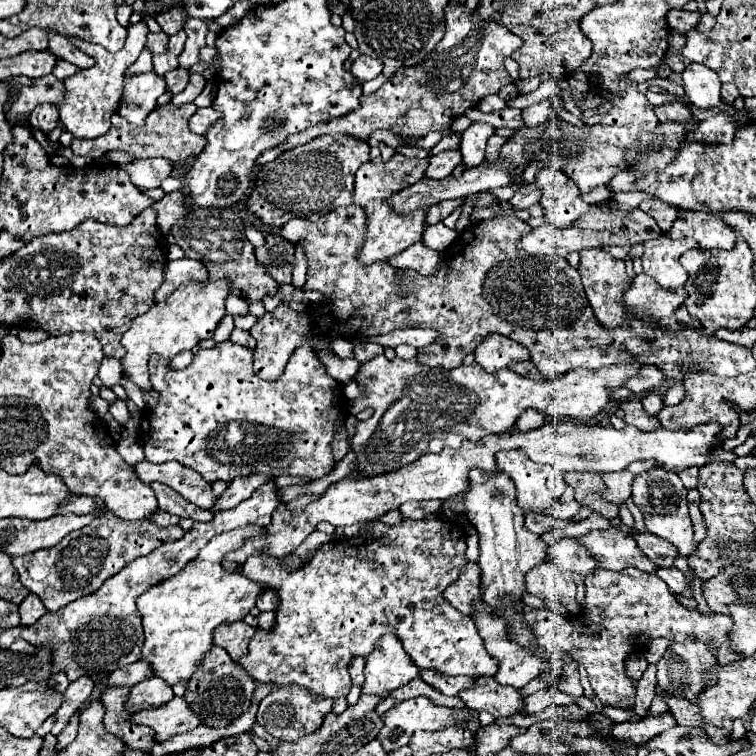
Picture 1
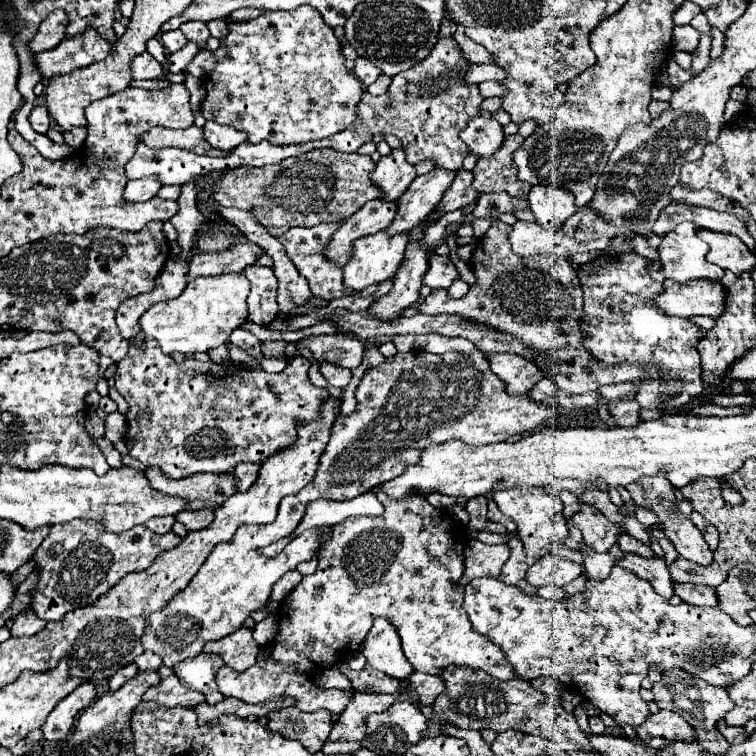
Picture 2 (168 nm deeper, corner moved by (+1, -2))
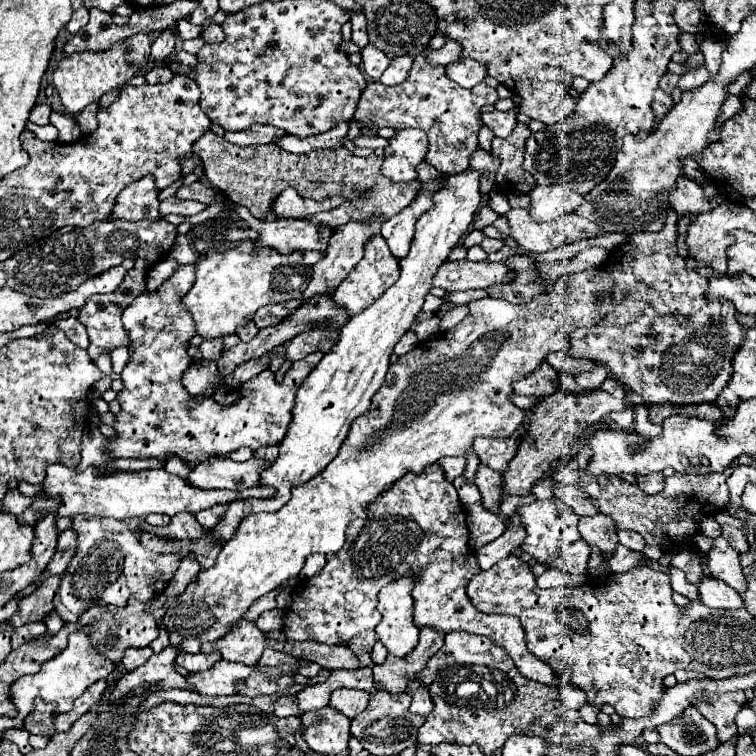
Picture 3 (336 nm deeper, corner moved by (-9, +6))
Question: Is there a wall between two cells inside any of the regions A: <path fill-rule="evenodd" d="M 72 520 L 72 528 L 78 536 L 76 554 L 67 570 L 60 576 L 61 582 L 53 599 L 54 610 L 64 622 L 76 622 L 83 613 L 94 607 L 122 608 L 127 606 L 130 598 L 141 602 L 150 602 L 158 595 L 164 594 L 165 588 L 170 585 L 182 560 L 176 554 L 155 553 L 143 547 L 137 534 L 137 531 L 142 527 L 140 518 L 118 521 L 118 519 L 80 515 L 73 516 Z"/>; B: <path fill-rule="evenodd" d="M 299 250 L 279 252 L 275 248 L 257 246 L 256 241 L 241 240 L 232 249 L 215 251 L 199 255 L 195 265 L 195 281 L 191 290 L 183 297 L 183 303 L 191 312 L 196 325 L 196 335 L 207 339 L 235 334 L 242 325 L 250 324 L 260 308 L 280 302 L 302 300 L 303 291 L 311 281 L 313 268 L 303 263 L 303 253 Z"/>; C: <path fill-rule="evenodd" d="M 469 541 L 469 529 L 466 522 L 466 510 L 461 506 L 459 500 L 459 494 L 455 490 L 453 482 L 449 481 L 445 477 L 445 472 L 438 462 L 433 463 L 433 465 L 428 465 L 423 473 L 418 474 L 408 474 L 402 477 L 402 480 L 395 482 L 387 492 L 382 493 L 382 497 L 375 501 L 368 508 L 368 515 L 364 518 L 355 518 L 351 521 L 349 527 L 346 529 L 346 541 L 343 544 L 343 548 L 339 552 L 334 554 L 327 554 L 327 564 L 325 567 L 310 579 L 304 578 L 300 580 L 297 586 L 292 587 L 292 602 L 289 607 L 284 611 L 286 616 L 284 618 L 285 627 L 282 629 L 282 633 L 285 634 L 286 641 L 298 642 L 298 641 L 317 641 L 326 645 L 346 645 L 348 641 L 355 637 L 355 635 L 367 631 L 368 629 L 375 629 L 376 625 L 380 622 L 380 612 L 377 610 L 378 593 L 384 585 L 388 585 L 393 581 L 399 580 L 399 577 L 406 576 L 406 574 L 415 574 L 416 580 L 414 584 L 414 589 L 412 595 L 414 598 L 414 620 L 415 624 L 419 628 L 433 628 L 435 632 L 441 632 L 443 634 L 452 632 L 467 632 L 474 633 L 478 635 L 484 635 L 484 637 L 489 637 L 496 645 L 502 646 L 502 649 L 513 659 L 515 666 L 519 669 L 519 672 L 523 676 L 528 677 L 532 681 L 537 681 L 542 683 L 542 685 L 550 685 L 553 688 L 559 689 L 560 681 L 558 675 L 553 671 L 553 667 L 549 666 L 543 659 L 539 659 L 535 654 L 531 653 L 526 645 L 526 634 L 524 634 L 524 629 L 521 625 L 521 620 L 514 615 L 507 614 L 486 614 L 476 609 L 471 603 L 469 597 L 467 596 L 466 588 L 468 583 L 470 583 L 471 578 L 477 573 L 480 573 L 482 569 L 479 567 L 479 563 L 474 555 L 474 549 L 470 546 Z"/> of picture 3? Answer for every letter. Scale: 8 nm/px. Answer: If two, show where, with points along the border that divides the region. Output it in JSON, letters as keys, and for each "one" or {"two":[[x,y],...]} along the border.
{"A":"one","B":"one","C":"one"}

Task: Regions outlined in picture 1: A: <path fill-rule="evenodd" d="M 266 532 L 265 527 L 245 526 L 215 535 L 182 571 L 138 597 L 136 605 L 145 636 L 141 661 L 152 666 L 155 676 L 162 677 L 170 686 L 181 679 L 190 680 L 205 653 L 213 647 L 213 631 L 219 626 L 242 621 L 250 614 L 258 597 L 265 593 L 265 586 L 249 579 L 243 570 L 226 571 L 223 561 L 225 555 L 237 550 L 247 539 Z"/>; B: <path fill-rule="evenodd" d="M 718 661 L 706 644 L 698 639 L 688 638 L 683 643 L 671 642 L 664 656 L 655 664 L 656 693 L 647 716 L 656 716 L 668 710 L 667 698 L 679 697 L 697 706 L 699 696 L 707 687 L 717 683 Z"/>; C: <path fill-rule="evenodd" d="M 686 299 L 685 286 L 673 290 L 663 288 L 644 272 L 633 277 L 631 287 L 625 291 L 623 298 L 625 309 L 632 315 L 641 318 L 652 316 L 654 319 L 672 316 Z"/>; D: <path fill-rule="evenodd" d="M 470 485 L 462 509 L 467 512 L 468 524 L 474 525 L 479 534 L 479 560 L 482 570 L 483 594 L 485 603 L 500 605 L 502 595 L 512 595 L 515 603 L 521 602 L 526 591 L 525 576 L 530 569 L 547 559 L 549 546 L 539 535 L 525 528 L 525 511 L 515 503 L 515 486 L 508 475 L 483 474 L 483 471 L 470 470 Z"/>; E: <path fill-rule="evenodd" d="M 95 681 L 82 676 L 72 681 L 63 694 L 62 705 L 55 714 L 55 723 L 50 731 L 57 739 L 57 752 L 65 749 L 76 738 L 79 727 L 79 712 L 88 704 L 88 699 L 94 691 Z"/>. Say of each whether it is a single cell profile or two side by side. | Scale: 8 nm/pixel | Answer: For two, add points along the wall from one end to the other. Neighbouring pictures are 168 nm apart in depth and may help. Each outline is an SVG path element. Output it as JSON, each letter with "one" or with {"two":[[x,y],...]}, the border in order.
{"A":"one","B":"one","C":"one","D":"one","E":{"two":[[78,712],[69,719],[65,727],[56,736]]}}

